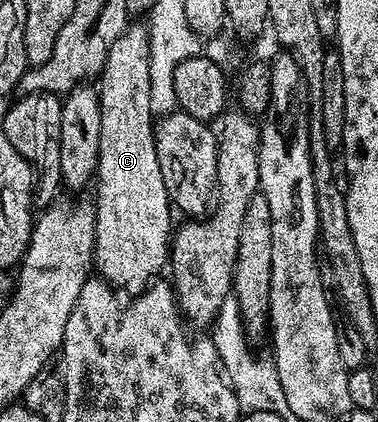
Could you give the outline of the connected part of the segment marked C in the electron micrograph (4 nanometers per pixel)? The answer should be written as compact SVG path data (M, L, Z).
M137 23L129 24L128 28L122 31L122 35L118 35L118 39L114 39L114 47L108 49L104 71L98 78L102 123L100 124L100 150L98 151L98 163L96 164L96 176L94 178L95 185L97 184L96 197L94 196L94 204L96 206L96 251L94 254L94 269L109 285L113 287L125 285L130 291L129 294L132 295L144 292L149 282L157 276L155 273L158 272L163 265L165 268L166 262L170 257L170 234L174 229L174 224L172 225L174 206L172 202L168 200L166 183L162 183L162 171L158 167L156 127L154 124L154 114L150 107L150 43L148 42L148 30L143 24L136 24Z

